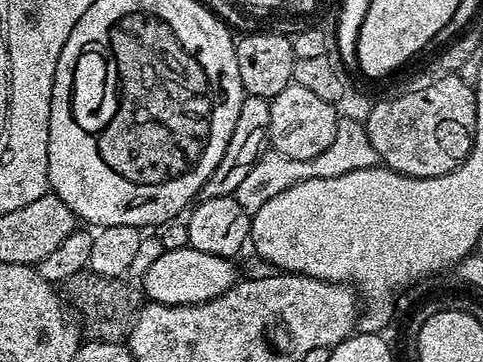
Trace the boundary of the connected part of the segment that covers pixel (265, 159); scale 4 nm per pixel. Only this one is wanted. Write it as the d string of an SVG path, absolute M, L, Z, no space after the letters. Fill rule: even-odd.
M340 118L337 125L337 137L325 153L319 153L309 161L293 161L289 157L279 155L276 151L268 150L259 156L259 160L249 169L249 173L237 185L235 200L248 213L254 213L269 201L269 197L277 197L277 193L285 193L293 185L297 185L306 179L317 177L341 177L341 173L353 173L353 169L365 169L374 167L380 162L378 153L373 149L373 141L369 141L369 133L362 122L355 119Z

